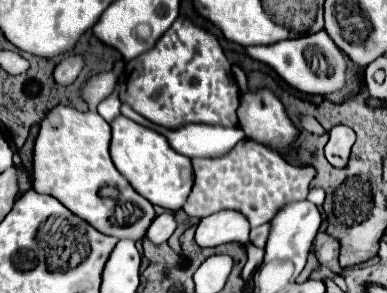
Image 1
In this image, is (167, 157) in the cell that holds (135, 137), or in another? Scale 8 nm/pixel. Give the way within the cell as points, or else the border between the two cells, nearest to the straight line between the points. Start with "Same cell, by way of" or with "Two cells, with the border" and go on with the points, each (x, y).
Same cell, by way of (143, 149)

